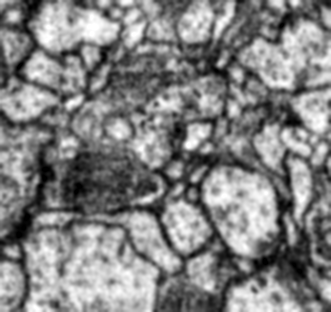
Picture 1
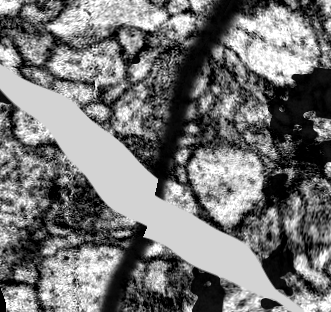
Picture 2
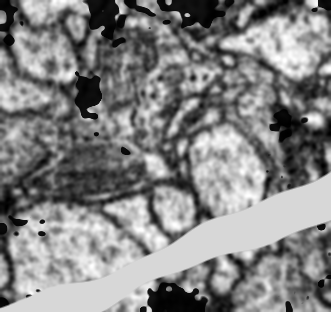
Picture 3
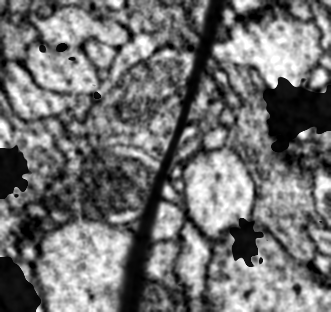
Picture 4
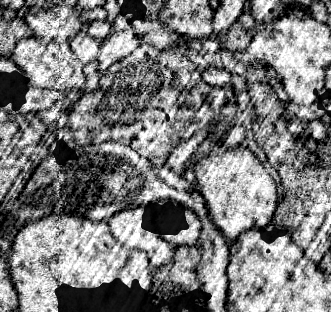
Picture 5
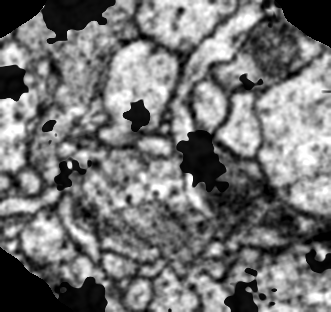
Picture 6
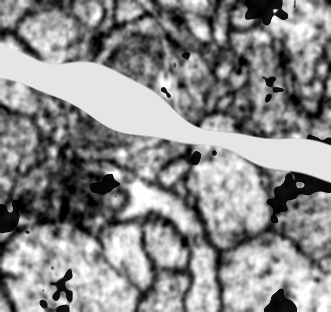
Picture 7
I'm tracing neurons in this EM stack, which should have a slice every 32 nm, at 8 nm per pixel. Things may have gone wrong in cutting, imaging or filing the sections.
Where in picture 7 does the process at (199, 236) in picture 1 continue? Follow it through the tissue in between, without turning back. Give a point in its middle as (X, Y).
(166, 249)

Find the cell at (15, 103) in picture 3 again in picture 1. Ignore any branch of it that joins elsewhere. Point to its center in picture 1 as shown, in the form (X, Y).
(21, 102)

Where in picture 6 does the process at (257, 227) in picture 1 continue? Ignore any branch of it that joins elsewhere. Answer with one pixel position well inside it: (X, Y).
(142, 74)

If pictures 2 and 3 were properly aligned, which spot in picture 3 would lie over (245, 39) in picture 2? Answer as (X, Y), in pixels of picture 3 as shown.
(260, 45)

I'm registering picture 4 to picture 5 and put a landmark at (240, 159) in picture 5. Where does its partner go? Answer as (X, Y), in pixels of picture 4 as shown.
(223, 155)

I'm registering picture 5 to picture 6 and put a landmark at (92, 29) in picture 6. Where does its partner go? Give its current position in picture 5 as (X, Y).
(309, 187)

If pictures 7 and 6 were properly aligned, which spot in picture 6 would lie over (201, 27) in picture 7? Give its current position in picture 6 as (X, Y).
(65, 207)

